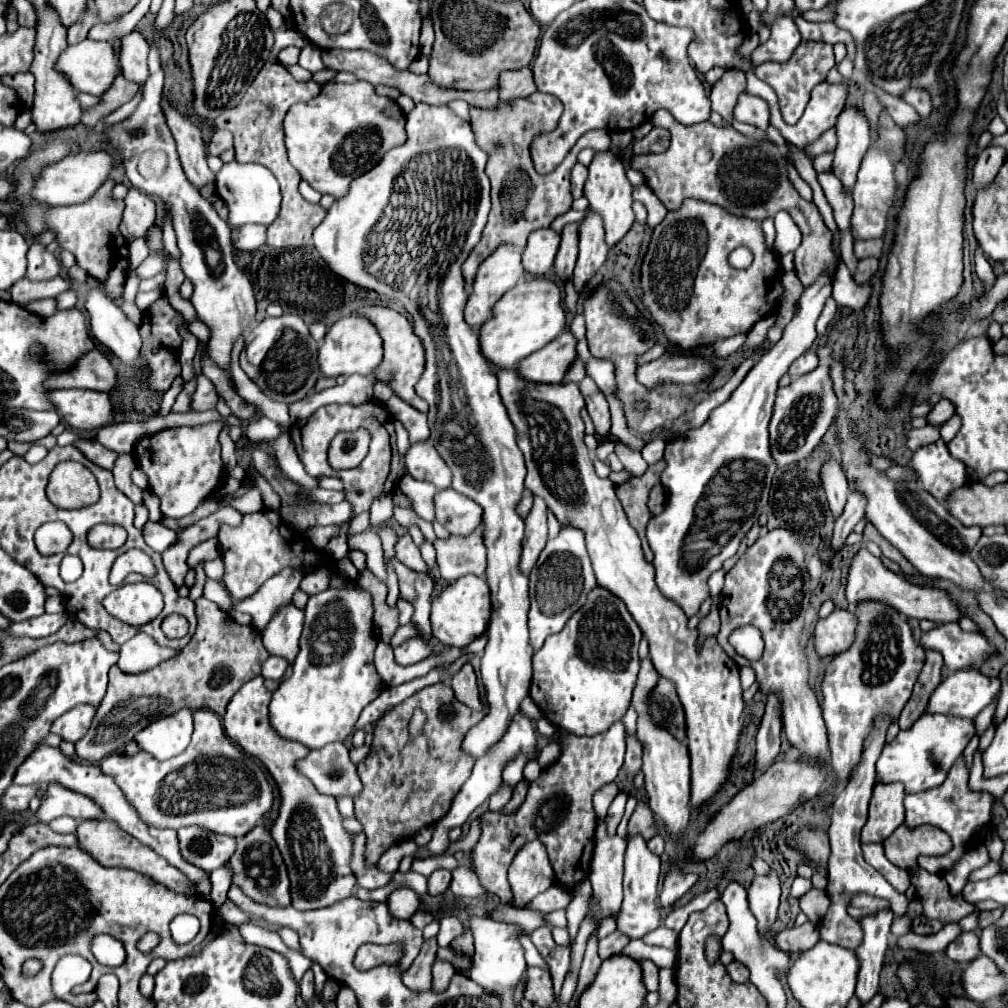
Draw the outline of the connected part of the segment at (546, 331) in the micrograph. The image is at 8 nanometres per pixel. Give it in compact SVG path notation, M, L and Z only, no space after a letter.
M534 278L534 280L520 282L514 290L506 292L506 296L502 296L502 300L494 306L494 318L488 320L486 324L482 324L482 328L480 328L480 348L482 348L482 354L496 366L512 368L518 362L522 362L526 356L530 356L532 352L544 348L556 336L560 336L564 332L564 328L566 328L566 310L562 306L560 288L556 286L556 282L552 282L548 278Z

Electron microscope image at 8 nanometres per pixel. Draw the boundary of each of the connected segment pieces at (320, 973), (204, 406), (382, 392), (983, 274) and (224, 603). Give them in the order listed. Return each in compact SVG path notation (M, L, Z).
M314 963L311 969L314 972L316 996L319 1000L322 1000L323 988L328 976L318 963Z
M198 376L198 386L196 392L190 396L190 408L194 412L204 412L204 410L216 410L218 404L218 394L214 392L214 386L206 376Z
M376 378L376 382L374 382L374 398L386 402L390 396L394 396L394 390L392 390L390 382L388 382L388 380Z
M977 247L975 252L975 272L984 282L986 289L989 289L996 280L993 268L988 260L983 256L982 249Z
M206 580L204 588L203 588L203 597L208 598L208 600L212 600L212 602L218 602L220 604L220 608L228 608L230 606L230 596L228 596L228 592L226 592L226 588L224 588L224 584L220 584L220 582L214 582L214 580Z

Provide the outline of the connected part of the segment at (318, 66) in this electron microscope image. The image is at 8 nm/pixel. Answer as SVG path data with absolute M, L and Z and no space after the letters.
M306 44L300 52L300 62L298 62L302 68L310 70L310 72L316 72L316 70L322 70L324 64L322 64L322 58L320 58L320 48L314 46L314 44Z

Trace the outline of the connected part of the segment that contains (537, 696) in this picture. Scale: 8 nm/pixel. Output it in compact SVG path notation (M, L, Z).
M596 586L566 626L558 634L552 634L532 656L534 678L530 698L560 730L576 736L606 732L610 724L622 720L630 706L640 666L640 640L642 632L626 604L610 590Z

